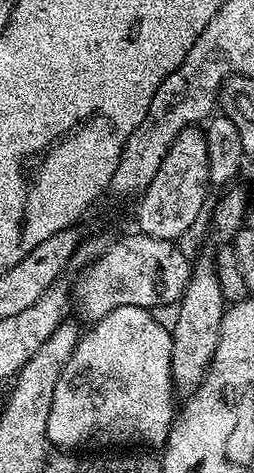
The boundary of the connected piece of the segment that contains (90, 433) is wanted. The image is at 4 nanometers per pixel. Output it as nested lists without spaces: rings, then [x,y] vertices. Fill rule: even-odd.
[[[124,307],[123,309],[115,309],[111,313],[107,313],[107,317],[96,320],[92,324],[93,327],[90,331],[86,330],[81,336],[81,340],[77,342],[77,348],[75,353],[71,357],[71,361],[67,361],[67,369],[63,369],[63,373],[59,377],[59,385],[55,385],[55,397],[51,397],[51,417],[47,417],[47,437],[49,438],[50,444],[57,449],[81,449],[77,447],[117,447],[113,449],[121,449],[124,443],[146,443],[149,447],[157,447],[157,449],[164,448],[165,442],[169,440],[169,430],[173,427],[173,421],[175,418],[175,407],[173,411],[173,399],[175,400],[175,392],[173,389],[173,374],[171,373],[171,353],[173,352],[173,336],[171,334],[170,328],[165,327],[156,319],[154,312],[152,310],[146,309],[144,307]]]

